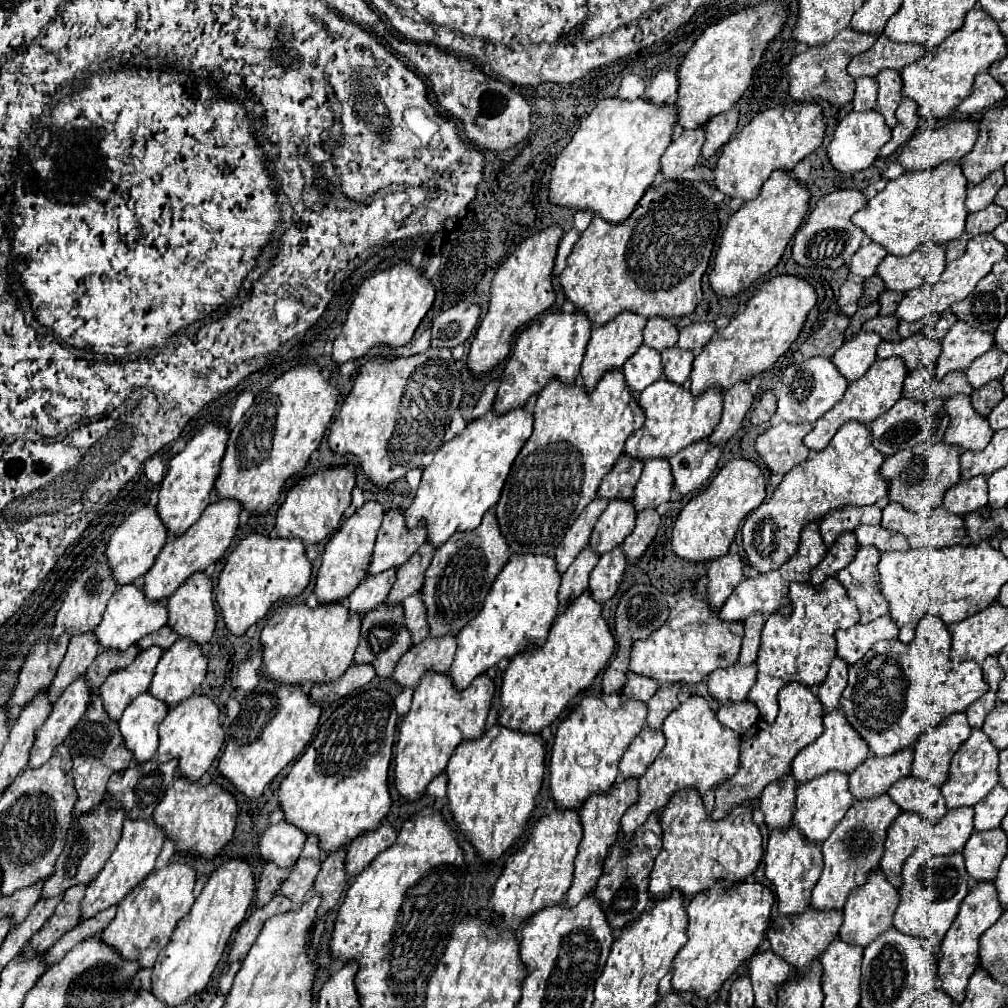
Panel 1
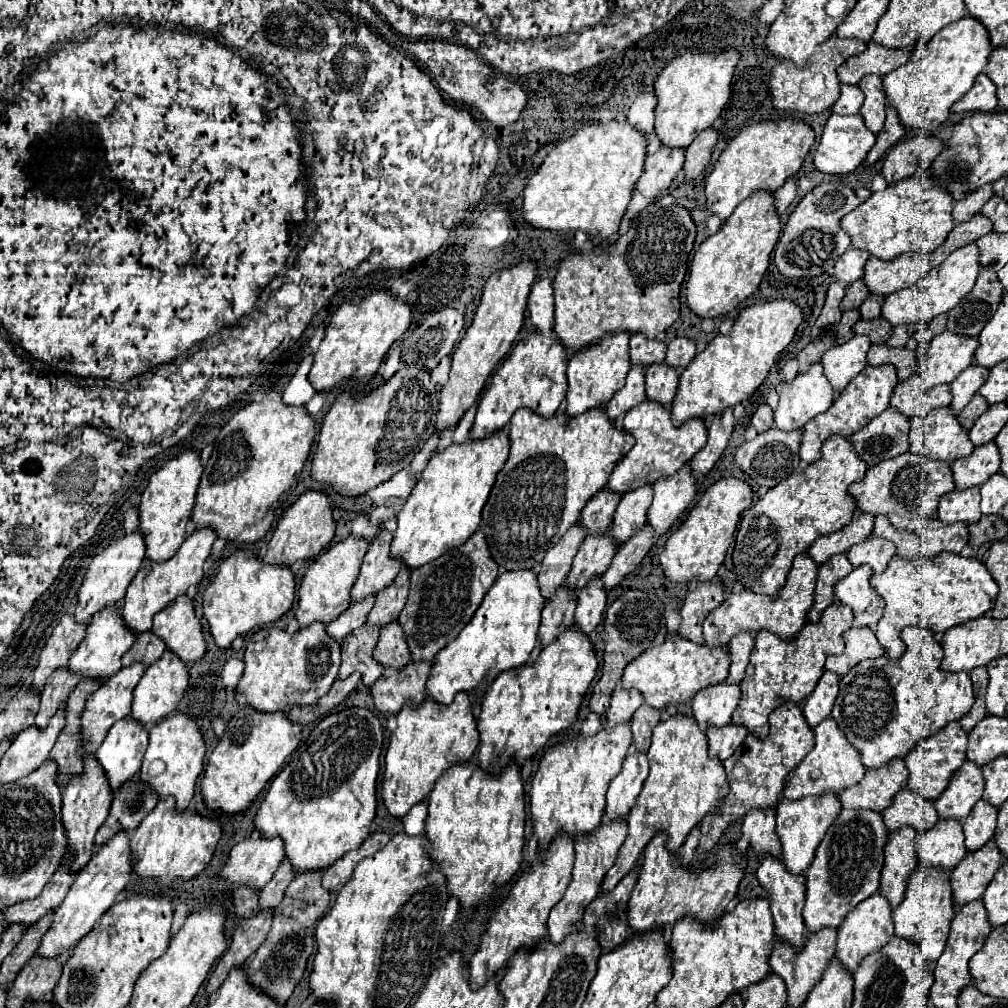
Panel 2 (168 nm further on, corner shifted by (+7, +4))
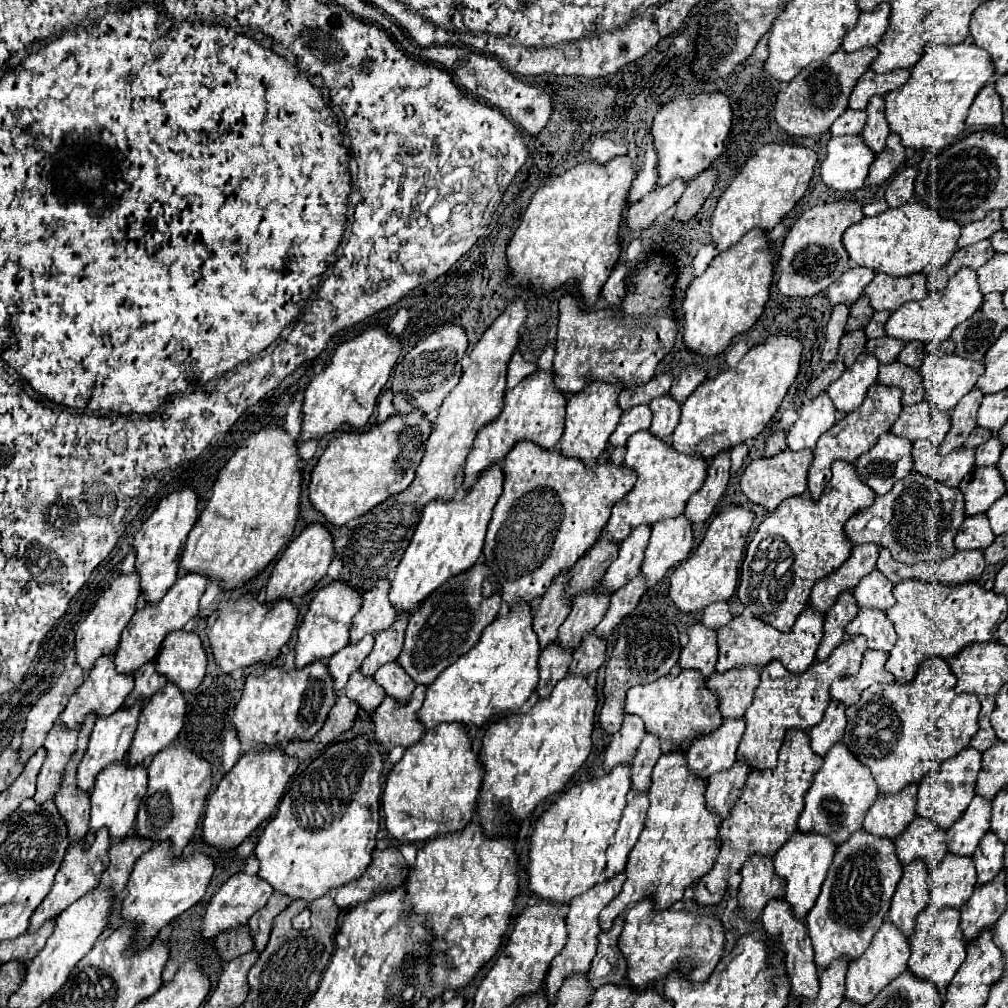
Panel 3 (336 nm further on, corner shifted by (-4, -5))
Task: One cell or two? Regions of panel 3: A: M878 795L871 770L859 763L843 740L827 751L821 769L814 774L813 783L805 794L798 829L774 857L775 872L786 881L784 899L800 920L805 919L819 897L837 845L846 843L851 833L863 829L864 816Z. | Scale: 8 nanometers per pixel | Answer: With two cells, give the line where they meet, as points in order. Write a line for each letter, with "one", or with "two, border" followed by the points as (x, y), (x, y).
A: two, border (797, 829), (805, 833), (824, 834), (836, 846)

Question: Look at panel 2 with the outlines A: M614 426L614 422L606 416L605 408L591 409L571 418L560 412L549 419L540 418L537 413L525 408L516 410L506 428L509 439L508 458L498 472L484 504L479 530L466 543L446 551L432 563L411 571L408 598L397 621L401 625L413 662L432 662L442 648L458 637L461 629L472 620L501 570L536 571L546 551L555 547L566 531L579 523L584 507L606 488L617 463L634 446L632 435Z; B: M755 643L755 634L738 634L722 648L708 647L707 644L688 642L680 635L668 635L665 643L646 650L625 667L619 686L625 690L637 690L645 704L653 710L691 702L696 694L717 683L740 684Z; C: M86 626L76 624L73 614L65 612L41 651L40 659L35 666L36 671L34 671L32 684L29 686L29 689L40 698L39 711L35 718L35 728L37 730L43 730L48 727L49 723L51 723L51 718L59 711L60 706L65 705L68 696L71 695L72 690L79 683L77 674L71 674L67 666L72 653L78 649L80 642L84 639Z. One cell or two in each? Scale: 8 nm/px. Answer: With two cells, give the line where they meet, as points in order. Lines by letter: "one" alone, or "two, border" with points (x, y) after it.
A: two, border (480, 529), (484, 536), (484, 542), (487, 545), (488, 554), (501, 569)
B: two, border (727, 646), (729, 663), (725, 681)
C: two, border (66, 668), (57, 669), (46, 680), (38, 695)

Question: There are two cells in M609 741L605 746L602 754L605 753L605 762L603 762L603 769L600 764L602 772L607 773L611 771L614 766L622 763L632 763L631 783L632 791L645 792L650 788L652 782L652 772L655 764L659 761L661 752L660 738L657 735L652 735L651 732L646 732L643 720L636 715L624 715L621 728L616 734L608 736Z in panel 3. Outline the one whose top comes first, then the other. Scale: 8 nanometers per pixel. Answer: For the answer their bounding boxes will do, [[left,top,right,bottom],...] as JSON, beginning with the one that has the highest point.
[[600,715,646,772],[632,732,662,791]]

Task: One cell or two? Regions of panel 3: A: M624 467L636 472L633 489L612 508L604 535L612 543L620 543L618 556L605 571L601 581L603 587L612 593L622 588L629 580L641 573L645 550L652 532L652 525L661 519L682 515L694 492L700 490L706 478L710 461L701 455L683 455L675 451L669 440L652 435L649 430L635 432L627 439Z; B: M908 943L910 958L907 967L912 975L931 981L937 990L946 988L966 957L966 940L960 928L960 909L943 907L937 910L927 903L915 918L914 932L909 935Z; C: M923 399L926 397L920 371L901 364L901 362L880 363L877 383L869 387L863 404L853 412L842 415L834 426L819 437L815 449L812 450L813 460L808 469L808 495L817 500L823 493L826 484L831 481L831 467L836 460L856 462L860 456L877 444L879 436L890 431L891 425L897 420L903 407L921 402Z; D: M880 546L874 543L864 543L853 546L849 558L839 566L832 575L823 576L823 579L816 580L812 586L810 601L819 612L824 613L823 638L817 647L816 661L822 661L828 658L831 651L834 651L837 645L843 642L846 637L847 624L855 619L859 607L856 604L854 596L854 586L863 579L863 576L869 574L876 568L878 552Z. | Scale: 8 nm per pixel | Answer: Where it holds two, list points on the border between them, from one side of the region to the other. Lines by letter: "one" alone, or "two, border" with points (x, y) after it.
A: two, border (650, 526), (645, 522), (636, 526), (621, 543)
B: one
C: two, border (877, 383), (897, 387), (901, 393), (900, 402), (903, 406)
D: two, border (853, 589), (848, 588), (841, 592), (826, 613)

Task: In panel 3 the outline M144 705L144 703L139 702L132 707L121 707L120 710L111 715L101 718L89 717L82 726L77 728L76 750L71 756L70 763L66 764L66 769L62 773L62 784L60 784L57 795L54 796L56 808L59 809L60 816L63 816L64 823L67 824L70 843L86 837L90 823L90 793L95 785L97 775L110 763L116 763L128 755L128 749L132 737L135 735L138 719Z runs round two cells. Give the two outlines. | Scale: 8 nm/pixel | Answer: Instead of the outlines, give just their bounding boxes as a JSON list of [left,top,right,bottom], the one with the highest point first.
[[76,702,144,793],[54,717,95,843]]

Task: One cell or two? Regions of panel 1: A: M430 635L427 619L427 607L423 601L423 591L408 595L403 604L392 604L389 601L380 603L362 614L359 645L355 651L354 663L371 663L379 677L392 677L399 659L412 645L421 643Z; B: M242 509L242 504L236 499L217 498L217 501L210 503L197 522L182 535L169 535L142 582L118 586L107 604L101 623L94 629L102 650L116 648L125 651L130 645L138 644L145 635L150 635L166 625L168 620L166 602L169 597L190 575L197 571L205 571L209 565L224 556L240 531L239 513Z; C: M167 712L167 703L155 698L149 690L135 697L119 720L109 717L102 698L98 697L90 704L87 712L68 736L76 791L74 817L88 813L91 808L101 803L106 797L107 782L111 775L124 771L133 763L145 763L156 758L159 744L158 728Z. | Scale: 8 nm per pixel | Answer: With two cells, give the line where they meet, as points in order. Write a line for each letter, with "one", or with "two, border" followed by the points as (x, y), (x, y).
A: two, border (402, 604), (405, 626), (410, 632), (412, 644)
B: two, border (142, 581), (143, 592), (150, 599), (164, 599), (166, 601)
C: two, border (118, 720), (123, 742), (131, 751), (134, 762)

